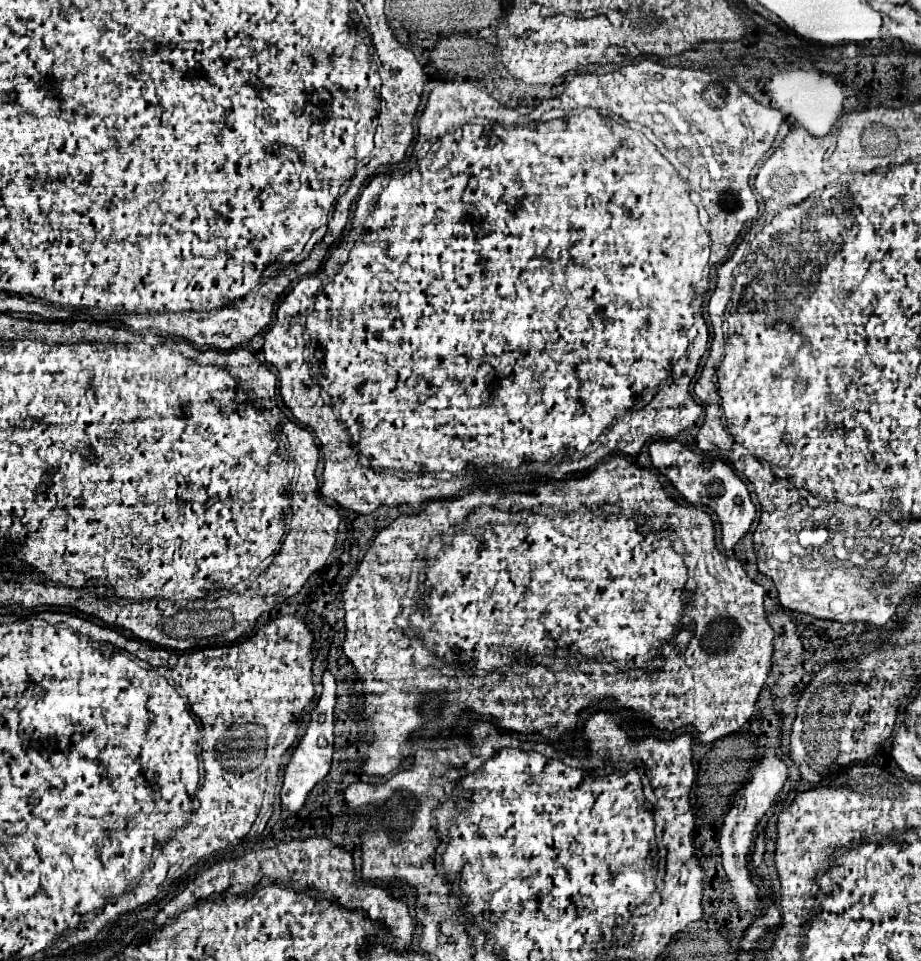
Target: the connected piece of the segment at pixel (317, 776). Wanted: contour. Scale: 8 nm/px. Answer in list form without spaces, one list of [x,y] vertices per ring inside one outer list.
[[[324,672],[322,676],[322,696],[318,706],[312,710],[312,720],[308,724],[306,734],[302,736],[300,744],[296,746],[292,760],[286,766],[284,772],[284,784],[282,784],[282,792],[280,792],[280,800],[282,800],[282,812],[286,816],[298,814],[310,794],[310,790],[328,774],[330,770],[330,762],[332,762],[332,752],[334,752],[334,704],[336,704],[336,680],[330,672]]]

